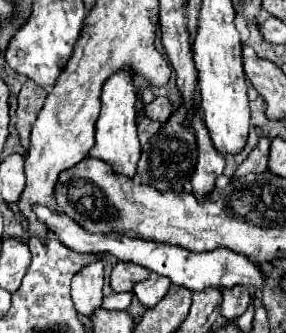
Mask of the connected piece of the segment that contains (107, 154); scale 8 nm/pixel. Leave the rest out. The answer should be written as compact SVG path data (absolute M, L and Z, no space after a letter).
M122 68L116 74L112 74L104 86L102 86L102 110L96 122L96 144L90 150L92 158L104 160L106 164L112 164L114 172L124 174L124 176L134 176L136 174L136 164L140 160L140 142L138 142L138 132L136 132L136 104L138 92L132 84L132 70L130 68Z

